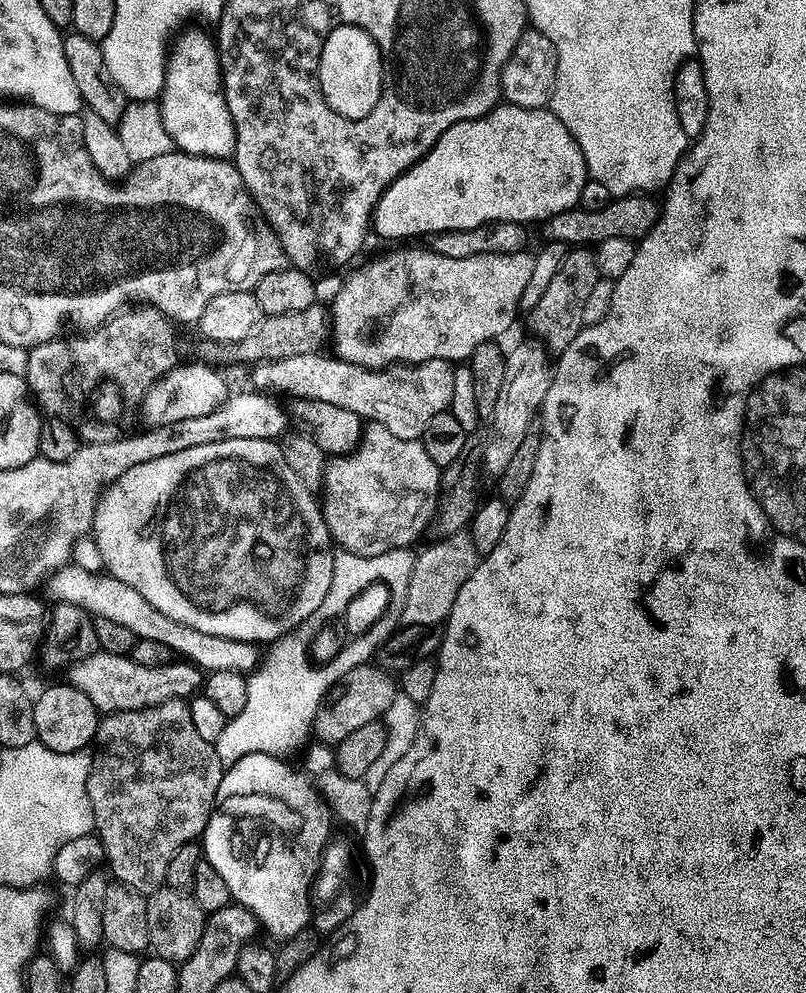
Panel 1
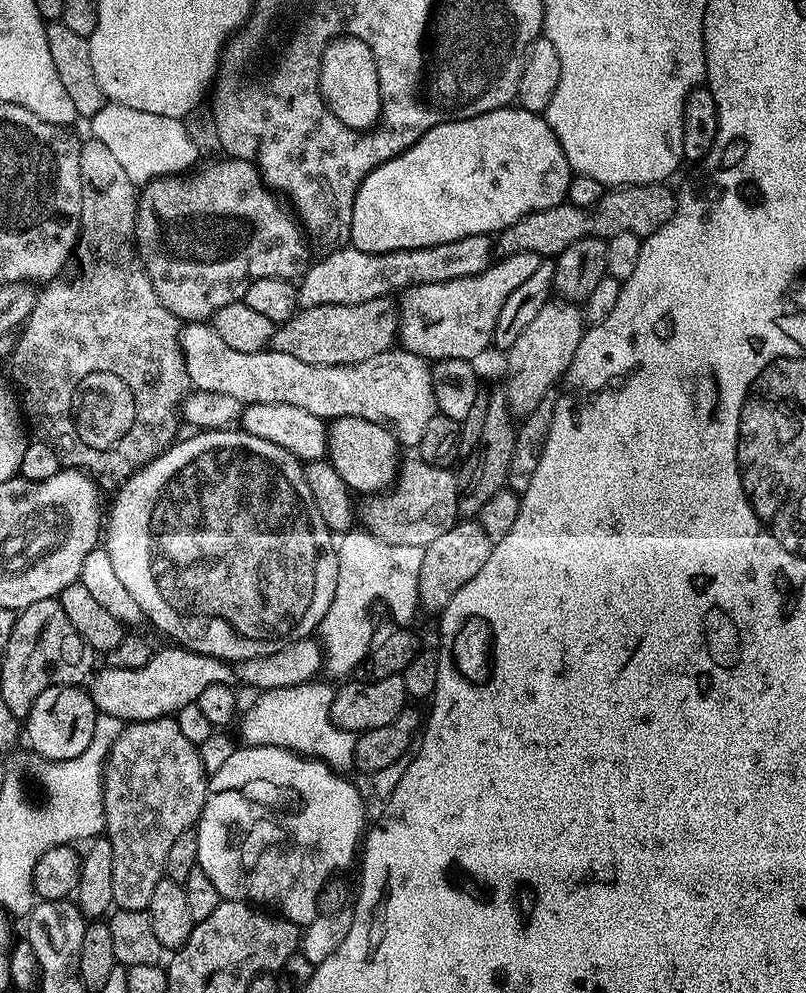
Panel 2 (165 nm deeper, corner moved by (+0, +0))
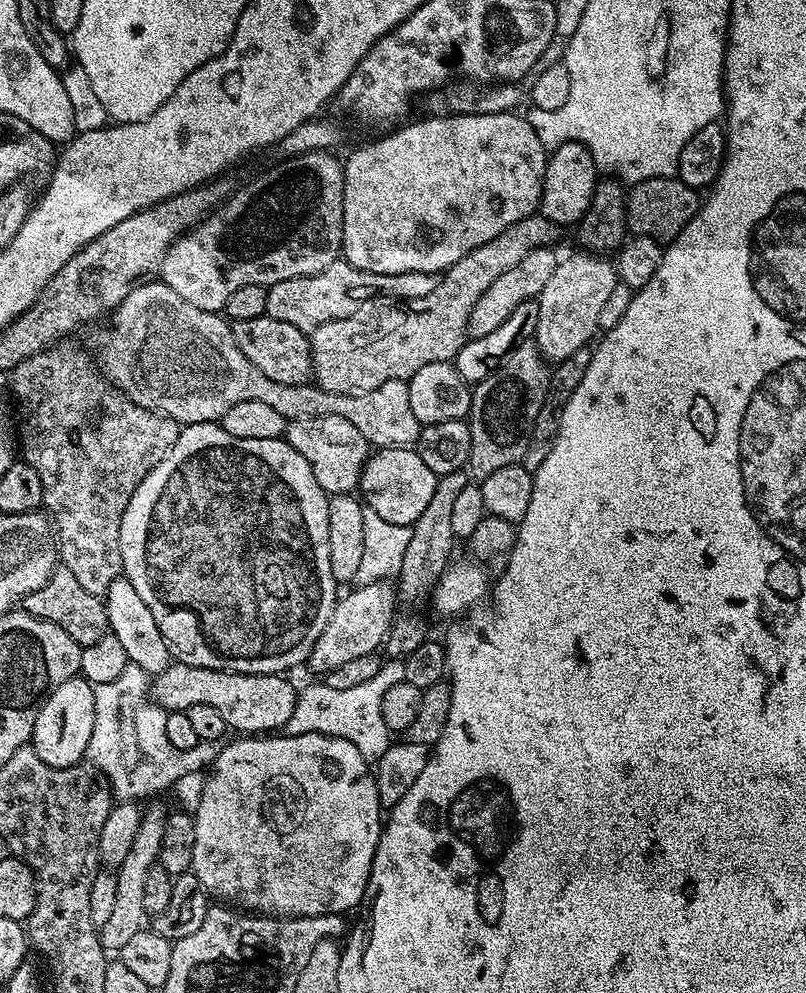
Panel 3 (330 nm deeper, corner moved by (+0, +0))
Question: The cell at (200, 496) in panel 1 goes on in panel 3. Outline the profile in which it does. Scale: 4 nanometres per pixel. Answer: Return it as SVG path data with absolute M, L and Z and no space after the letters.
M216 422L190 424L179 429L170 450L134 490L122 514L120 527L123 575L138 592L138 598L146 602L146 610L154 614L158 630L162 630L171 655L179 663L242 674L284 674L289 671L287 668L296 668L299 664L301 667L307 661L310 650L314 642L318 642L318 634L322 634L338 599L338 581L332 577L330 570L329 499L329 493L318 486L318 478L314 478L310 462L306 462L306 458L302 458L302 454L298 454L298 450L294 450L287 439L234 438L234 434L226 434L226 430Z

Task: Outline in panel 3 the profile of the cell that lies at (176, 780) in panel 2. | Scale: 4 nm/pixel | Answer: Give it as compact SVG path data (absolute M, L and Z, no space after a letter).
M147 807L143 809L138 832L134 834L134 844L130 846L130 854L126 854L126 862L122 862L122 866L115 869L118 894L114 901L114 910L111 911L106 923L99 925L98 928L100 945L109 953L120 953L122 946L126 946L126 941L142 931L143 924L140 923L146 920L146 913L142 906L142 889L146 870L157 867L160 858L165 815L165 809Z

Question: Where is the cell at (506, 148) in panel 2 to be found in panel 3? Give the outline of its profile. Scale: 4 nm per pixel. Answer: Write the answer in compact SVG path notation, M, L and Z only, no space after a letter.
M511 111L511 112L502 112L502 113L498 113L498 114L496 114L496 115L486 115L486 116L478 116L478 115L457 115L457 114L445 114L445 115L446 115L446 116L432 116L432 117L430 117L430 118L429 118L429 120L420 120L420 121L418 121L418 122L417 122L417 124L408 124L408 123L405 123L405 124L404 124L404 125L403 125L403 126L400 126L400 127L404 127L404 126L405 126L405 128L400 128L400 127L397 127L397 128L396 128L396 129L395 129L395 130L392 130L392 131L396 131L396 130L397 130L397 132L392 132L392 133L390 133L390 134L389 134L389 136L380 136L380 137L378 137L378 138L377 138L377 140L372 140L372 141L370 141L370 142L369 142L369 144L364 144L364 145L362 145L362 146L361 146L361 148L356 148L356 149L354 149L354 150L353 150L353 152L352 152L352 153L350 153L350 154L349 154L349 156L348 156L348 160L347 160L347 159L345 159L345 160L344 160L344 161L343 161L343 166L344 166L344 246L343 246L343 249L342 249L342 256L343 256L343 259L345 259L345 260L347 260L347 261L348 261L348 263L349 263L349 264L353 264L353 265L354 265L354 266L356 266L356 267L357 267L357 268L358 268L358 270L370 270L370 271L371 271L371 272L373 272L373 273L374 273L374 274L406 274L406 273L407 273L407 272L435 272L435 273L437 273L437 274L440 274L440 273L443 273L443 272L444 272L444 271L445 271L445 270L447 270L447 269L449 269L449 268L451 268L451 267L452 267L452 264L453 264L453 263L454 263L454 262L458 262L458 258L462 258L462 257L463 257L463 256L465 256L465 255L466 255L466 254L470 254L470 250L474 250L474 249L475 249L475 248L477 248L477 247L478 247L478 246L482 246L482 245L483 245L483 244L485 244L485 243L486 243L486 242L490 242L490 238L498 238L498 234L502 234L502 230L506 230L506 226L514 226L514 222L518 222L518 221L519 221L519 220L521 220L521 219L522 219L522 218L526 218L526 217L527 217L527 216L531 216L531 215L533 215L533 213L535 213L535 212L536 212L536 211L537 211L537 209L539 209L539 207L540 207L540 195L541 195L541 194L542 194L542 182L543 182L543 181L544 181L544 175L545 175L545 174L546 174L546 166L547 166L547 165L548 165L548 158L549 158L549 153L548 153L548 152L547 152L547 151L546 151L546 149L545 149L545 146L544 146L544 141L543 141L543 140L540 140L540 139L539 139L539 138L538 138L538 134L534 134L534 130L533 130L533 129L532 129L532 127L531 127L531 126L530 126L530 122L529 122L529 121L528 121L528 120L527 120L527 118L525 118L525 117L524 117L524 116L523 116L523 115L521 115L521 116L516 116L516 115L517 115L517 113L516 113L516 112L515 112L515 111Z

